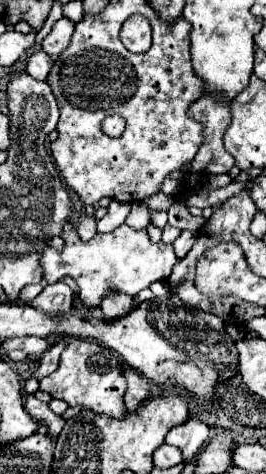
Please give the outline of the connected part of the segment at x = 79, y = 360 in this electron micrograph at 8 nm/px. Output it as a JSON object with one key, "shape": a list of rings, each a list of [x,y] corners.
{"shape":[[[73,338],[69,340],[67,348],[61,354],[59,368],[51,376],[41,380],[41,390],[49,392],[53,398],[65,400],[69,406],[83,404],[93,412],[103,412],[113,418],[123,418],[125,416],[123,394],[127,390],[127,384],[125,378],[121,376],[121,366],[123,360],[115,352],[93,342]]]}

